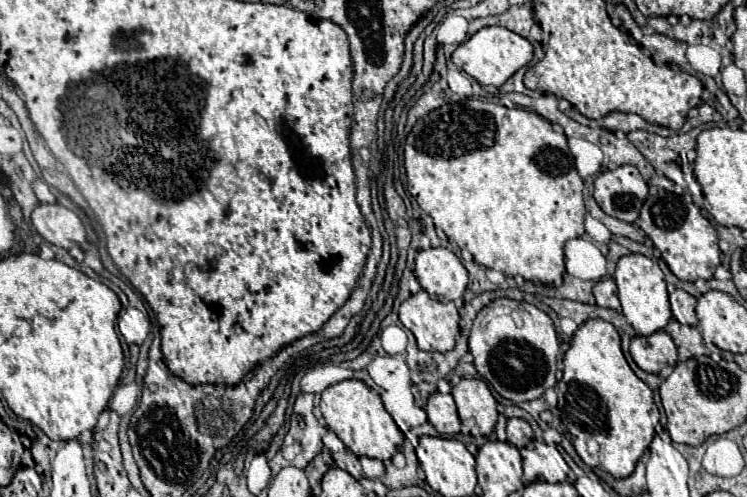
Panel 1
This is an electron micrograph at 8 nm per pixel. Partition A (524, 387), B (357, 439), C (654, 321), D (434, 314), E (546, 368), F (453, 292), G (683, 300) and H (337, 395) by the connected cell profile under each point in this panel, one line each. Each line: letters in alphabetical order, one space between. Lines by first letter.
A E
B H
C
D
F
G

